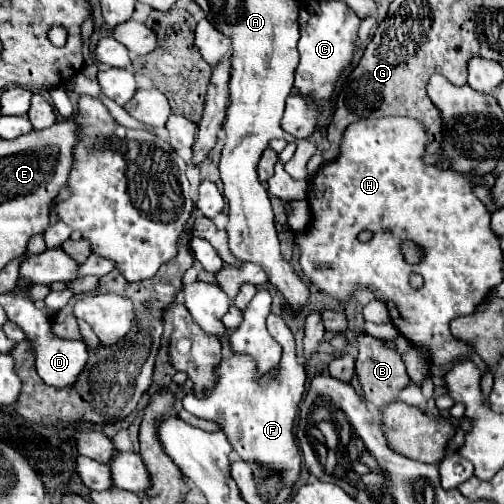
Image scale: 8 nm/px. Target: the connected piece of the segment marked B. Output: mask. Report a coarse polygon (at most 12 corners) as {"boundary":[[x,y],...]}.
{"boundary":[[361,335],[355,373],[377,409],[393,403],[409,375],[397,351]]}

